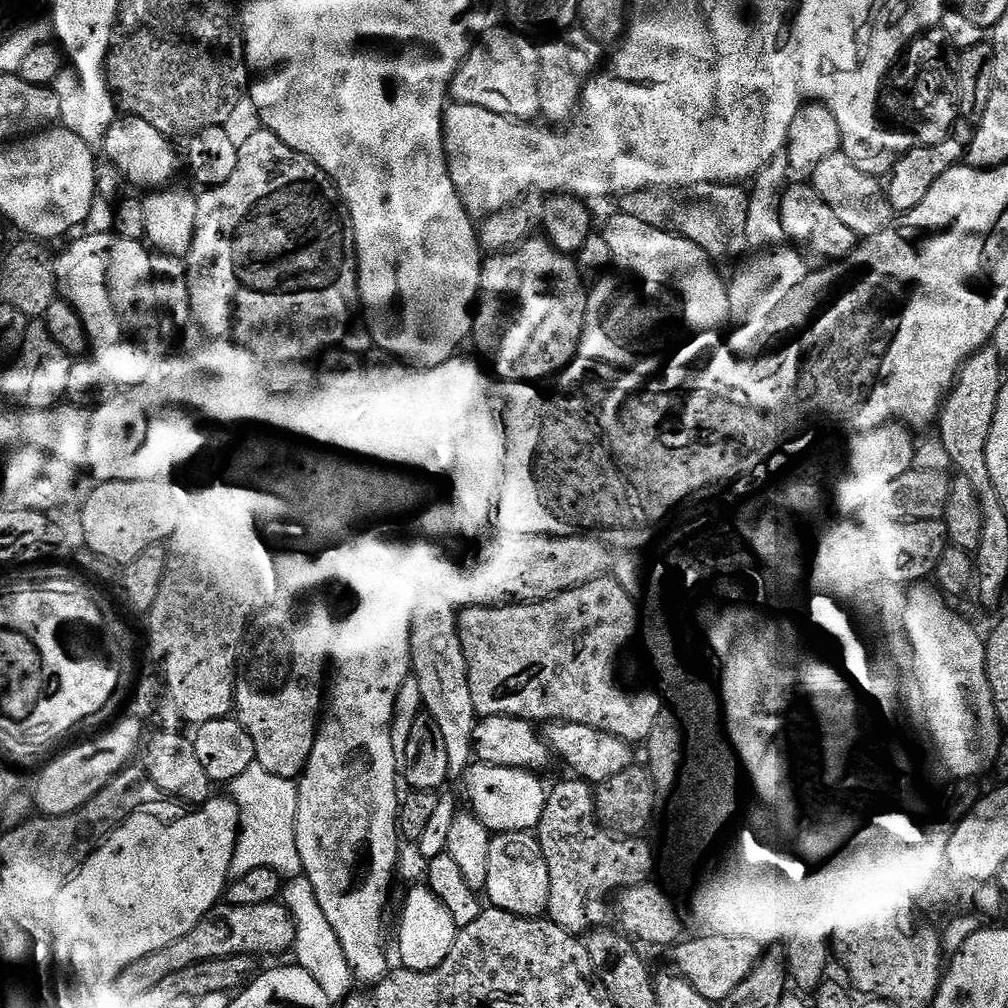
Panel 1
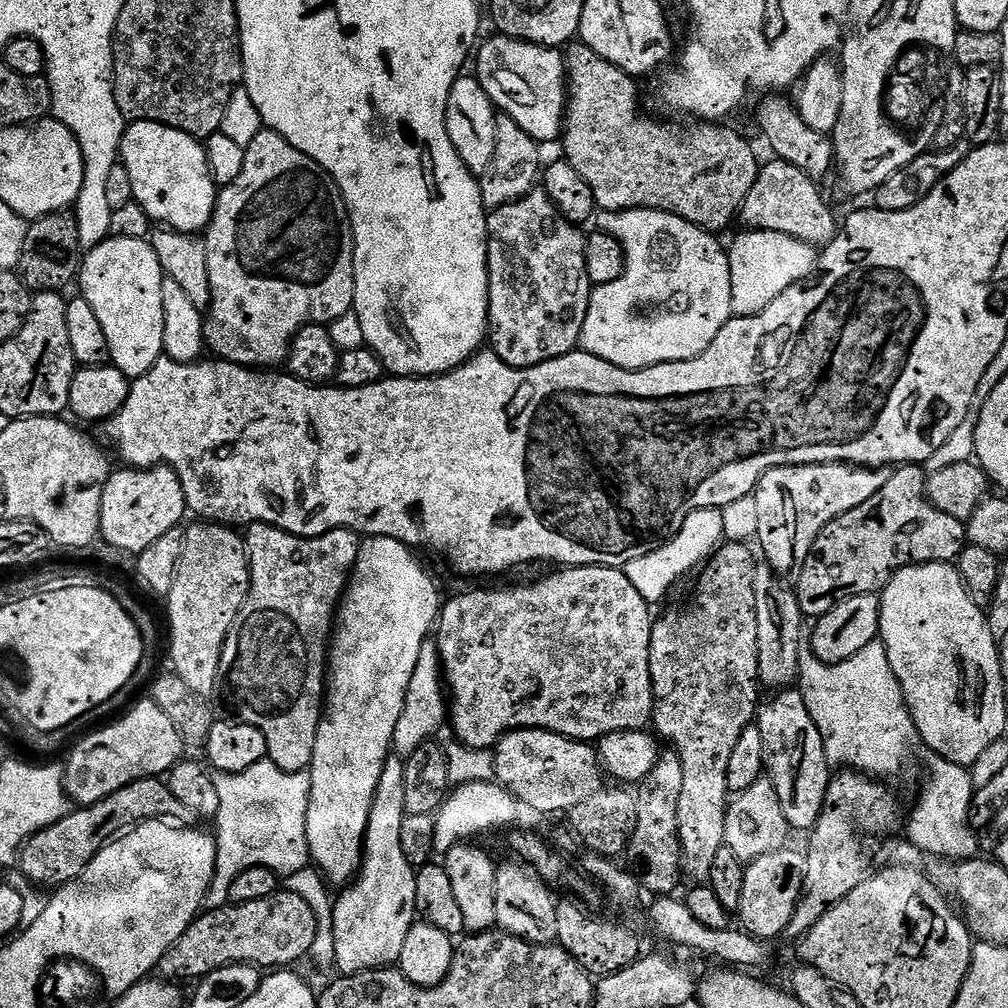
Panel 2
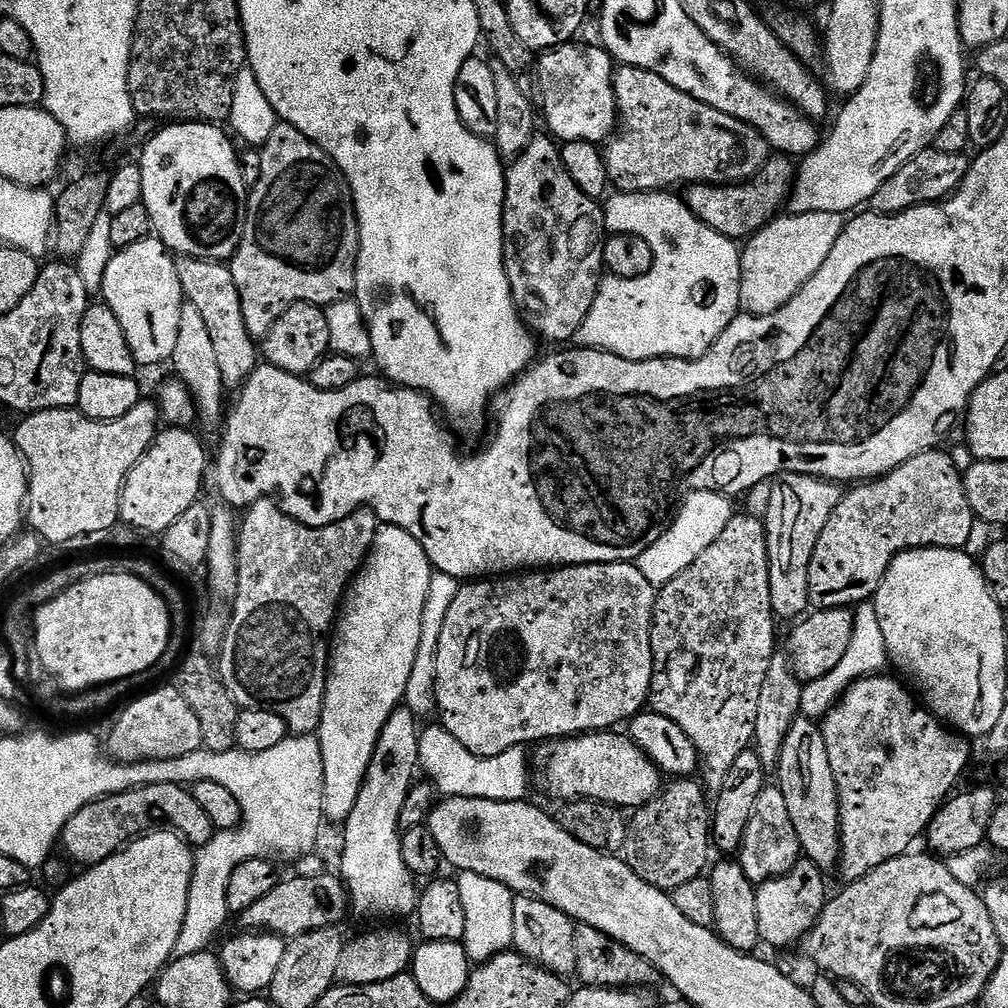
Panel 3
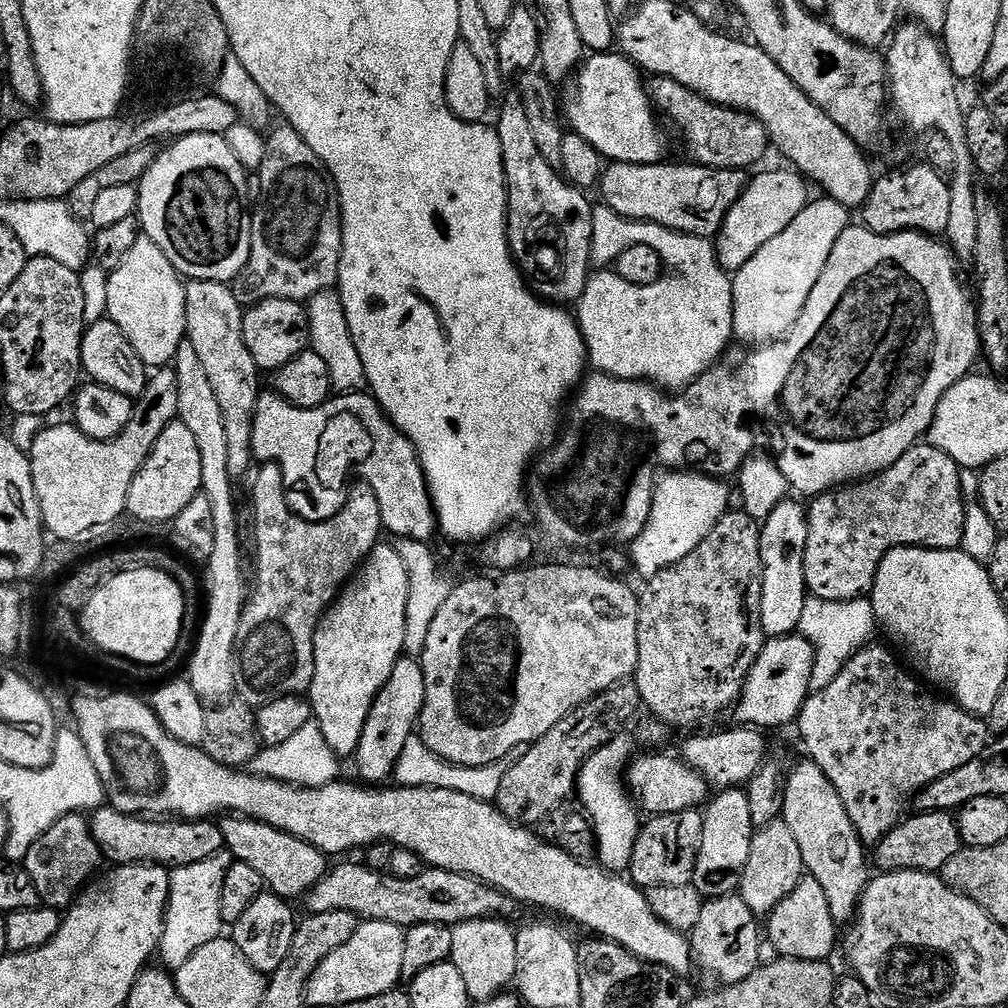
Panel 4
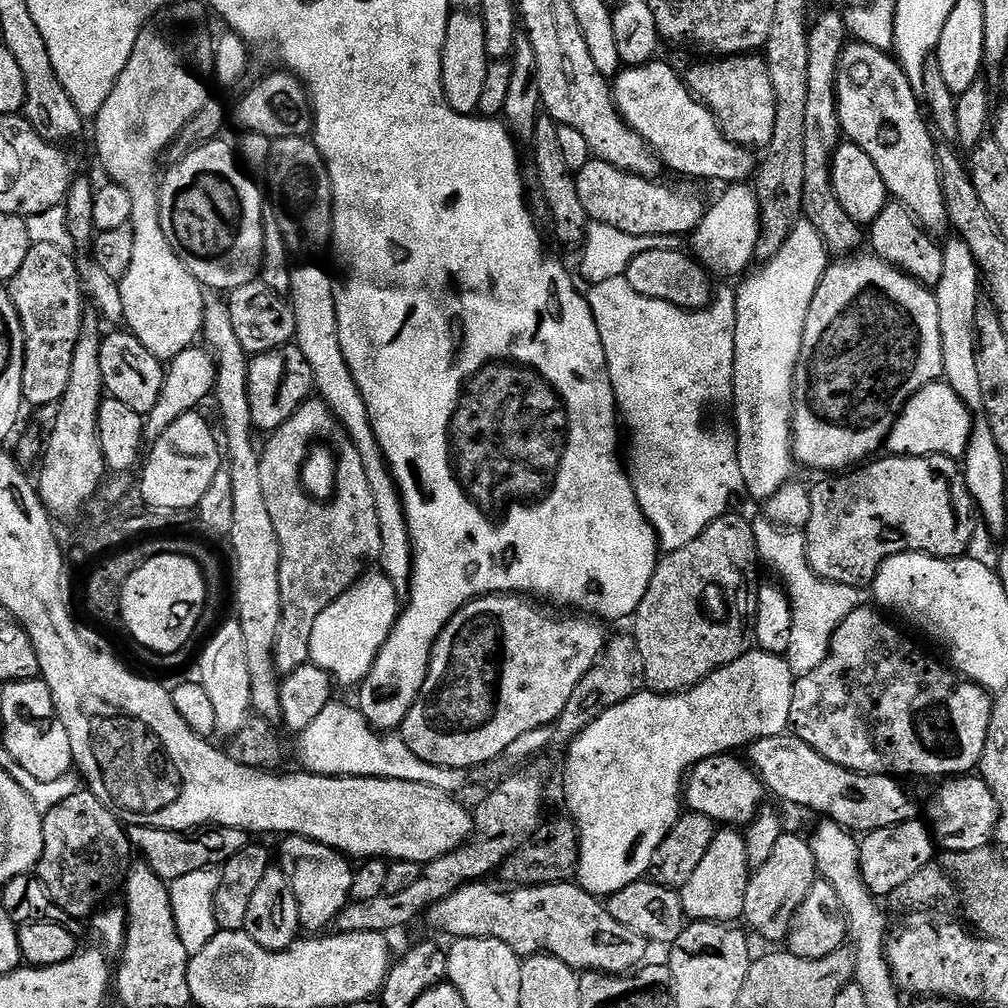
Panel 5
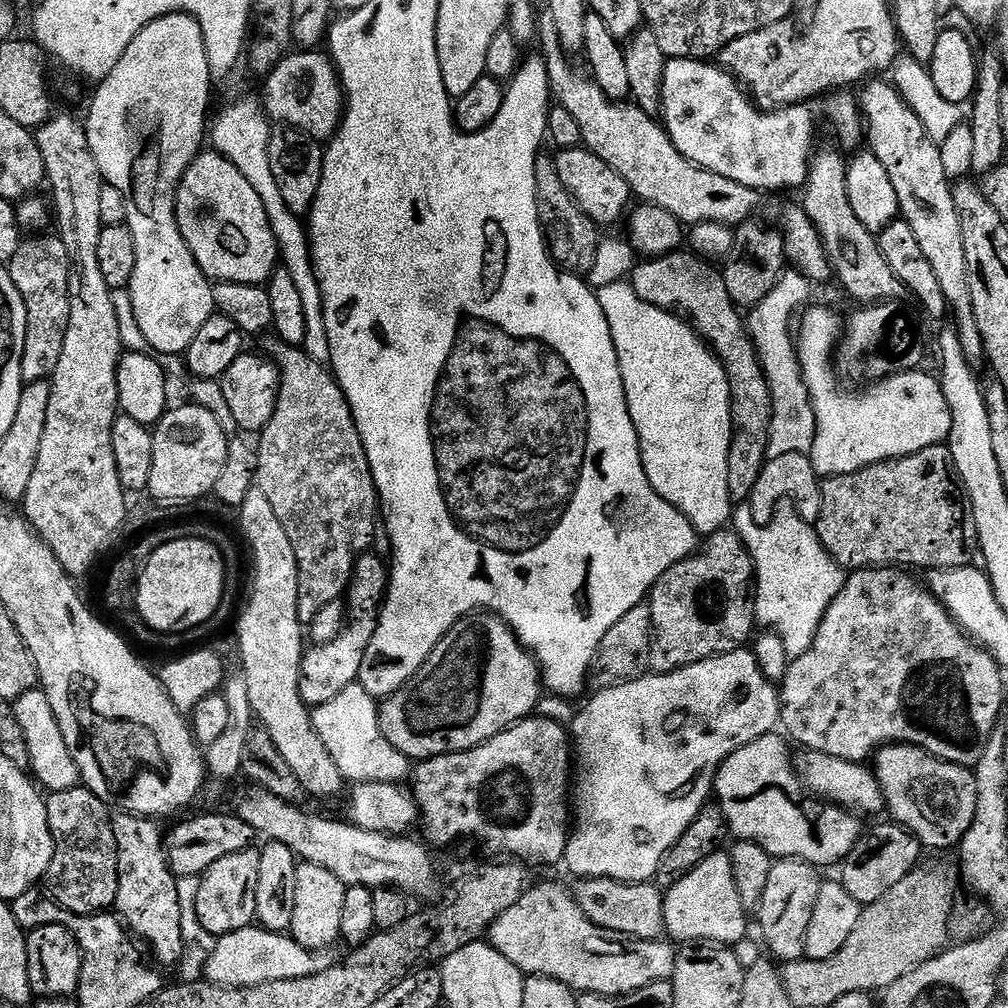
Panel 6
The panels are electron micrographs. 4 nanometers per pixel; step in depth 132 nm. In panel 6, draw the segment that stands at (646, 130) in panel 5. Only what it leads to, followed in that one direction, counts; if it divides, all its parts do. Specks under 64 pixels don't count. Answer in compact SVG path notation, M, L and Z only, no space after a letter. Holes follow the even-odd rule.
M669 60L664 71L664 77L662 78L662 102L660 103L662 123L664 129L668 132L668 137L672 139L677 150L691 164L697 164L698 167L710 170L714 174L722 174L722 178L731 178L734 182L742 182L742 186L746 186L761 194L780 192L783 188L796 188L796 190L800 190L803 189L804 183L808 181L808 165L812 163L812 154L814 151L812 139L816 136L816 128L812 125L812 112L808 108L811 107L807 103L802 103L789 104L786 108L775 110L761 110L754 106L748 93L740 87L740 84L729 72L724 71L723 68L712 62L702 60Z

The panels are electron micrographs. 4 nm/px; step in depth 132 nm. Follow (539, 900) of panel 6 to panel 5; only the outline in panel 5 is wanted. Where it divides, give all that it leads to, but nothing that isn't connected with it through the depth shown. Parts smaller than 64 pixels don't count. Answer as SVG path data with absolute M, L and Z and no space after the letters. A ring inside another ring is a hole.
M492 882L463 884L454 894L432 905L426 919L438 931L448 931L456 940L490 938L506 942L518 957L553 956L566 962L577 974L606 972L619 976L641 967L649 959L649 941L622 926L579 883L516 886L504 890L508 892L499 892L488 883Z

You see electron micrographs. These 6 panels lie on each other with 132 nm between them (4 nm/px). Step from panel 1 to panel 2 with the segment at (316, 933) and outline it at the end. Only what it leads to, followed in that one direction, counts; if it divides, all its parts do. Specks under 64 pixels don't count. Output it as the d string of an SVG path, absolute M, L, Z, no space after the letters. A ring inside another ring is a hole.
M266 758L245 772L216 772L214 779L218 786L222 817L224 816L224 832L215 833L216 873L204 900L204 908L211 910L225 907L229 903L230 886L234 878L242 874L242 870L250 870L254 866L269 868L271 872L285 878L282 884L285 891L298 894L314 910L319 926L310 954L318 965L333 967L336 960L332 908L334 900L321 873L309 866L306 814L310 802L311 775L307 771L287 772Z

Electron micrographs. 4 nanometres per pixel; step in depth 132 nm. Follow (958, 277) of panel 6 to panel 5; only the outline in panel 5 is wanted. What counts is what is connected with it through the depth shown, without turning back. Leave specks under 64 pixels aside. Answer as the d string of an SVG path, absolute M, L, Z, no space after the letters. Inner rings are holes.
M849 43L840 55L840 65L836 71L836 101L841 133L851 143L866 150L866 155L870 157L870 162L874 162L878 174L882 174L882 182L886 182L889 197L895 203L909 208L927 232L940 234L943 228L947 229L948 211L942 194L940 167L936 161L938 144L932 141L934 132L922 111L922 101L914 96L910 82L907 81L907 74L897 61L888 52L875 49L874 46Z

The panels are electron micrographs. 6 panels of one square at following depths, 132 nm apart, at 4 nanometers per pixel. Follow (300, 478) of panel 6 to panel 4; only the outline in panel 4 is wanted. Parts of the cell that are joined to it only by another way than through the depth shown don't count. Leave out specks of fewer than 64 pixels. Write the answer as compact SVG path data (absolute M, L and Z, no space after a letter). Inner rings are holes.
M261 463L255 469L256 477L252 480L252 540L256 543L256 581L250 584L250 602L245 603L244 613L238 622L238 634L236 635L236 654L235 663L238 665L236 669L236 691L235 695L243 700L249 708L255 710L266 706L270 702L278 702L278 698L286 698L287 696L300 696L307 693L312 687L312 679L314 678L314 634L316 628L320 624L324 613L332 607L337 596L344 591L345 584L356 575L364 559L376 549L376 545L381 543L382 536L382 514L378 506L378 498L374 498L374 490L370 490L370 486L363 482L356 482L351 485L350 491L347 493L344 508L338 515L329 520L322 522L310 522L296 515L288 507L288 494L284 490L284 479L282 478L282 470L277 464Z

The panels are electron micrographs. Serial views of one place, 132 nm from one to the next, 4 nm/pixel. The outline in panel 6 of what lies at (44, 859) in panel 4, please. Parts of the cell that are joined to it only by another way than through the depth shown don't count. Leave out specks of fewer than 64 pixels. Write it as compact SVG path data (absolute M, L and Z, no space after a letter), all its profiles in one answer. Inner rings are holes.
M83 786L51 793L46 803L54 844L54 856L46 877L47 895L67 912L79 916L108 912L118 898L118 846L112 829L113 813Z

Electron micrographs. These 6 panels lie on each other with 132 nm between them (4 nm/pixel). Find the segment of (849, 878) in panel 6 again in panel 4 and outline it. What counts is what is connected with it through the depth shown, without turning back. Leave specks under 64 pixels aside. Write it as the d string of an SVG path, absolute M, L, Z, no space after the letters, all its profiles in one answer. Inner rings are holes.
M921 812L919 814L912 814L912 817L901 819L899 824L894 825L892 829L889 830L888 833L884 835L878 841L875 841L874 848L876 848L876 860L874 856L874 864L880 872L931 872L933 874L943 873L944 867L946 866L946 862L950 862L950 858L954 858L954 854L958 854L960 852L962 845L960 842L960 831L956 826L956 821L953 819L949 813L946 812Z

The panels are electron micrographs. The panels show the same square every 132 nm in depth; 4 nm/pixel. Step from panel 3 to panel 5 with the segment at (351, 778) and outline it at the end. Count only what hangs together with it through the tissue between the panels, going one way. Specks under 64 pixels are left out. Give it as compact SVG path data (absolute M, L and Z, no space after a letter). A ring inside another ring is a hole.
M369 570L359 576L337 600L322 610L310 633L310 661L332 675L337 685L359 686L370 674L386 638L402 611L402 596L386 573Z

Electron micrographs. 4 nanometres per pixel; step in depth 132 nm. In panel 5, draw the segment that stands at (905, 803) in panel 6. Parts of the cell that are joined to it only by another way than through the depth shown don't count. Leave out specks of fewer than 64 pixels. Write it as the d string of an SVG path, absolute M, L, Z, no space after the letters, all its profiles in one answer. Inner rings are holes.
M976 774L948 778L936 792L936 797L926 804L926 816L932 835L939 847L946 852L982 850L993 843L998 822L998 802L986 782Z

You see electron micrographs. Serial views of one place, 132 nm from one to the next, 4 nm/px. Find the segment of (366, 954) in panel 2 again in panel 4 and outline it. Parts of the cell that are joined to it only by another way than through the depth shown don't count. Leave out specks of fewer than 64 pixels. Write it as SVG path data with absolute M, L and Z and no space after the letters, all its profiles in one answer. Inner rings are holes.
M402 658L394 666L380 693L376 695L375 702L370 706L370 714L366 718L366 726L360 735L360 744L356 747L354 761L356 760L356 768L360 771L361 781L376 786L393 775L399 756L406 746L406 740L417 731L425 702L426 682L419 659Z

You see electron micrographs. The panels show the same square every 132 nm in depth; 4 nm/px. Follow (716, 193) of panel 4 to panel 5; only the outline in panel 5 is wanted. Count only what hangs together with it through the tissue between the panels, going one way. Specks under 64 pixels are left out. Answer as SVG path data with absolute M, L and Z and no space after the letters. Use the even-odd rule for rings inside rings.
M590 159L582 170L575 173L578 186L578 199L586 209L589 221L614 226L614 230L622 230L629 236L675 236L687 237L696 231L706 211L706 199L692 182L676 182L680 184L660 184L659 179L647 180L638 174L630 174L626 170L618 170L618 166L610 166L610 162Z

